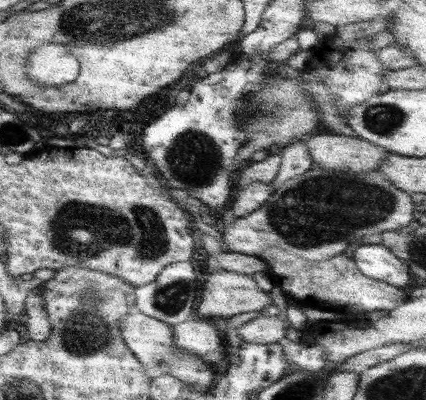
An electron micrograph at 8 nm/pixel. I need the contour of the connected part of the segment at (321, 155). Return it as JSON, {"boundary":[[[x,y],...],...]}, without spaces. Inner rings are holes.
{"boundary":[[[318,134],[307,137],[307,149],[314,165],[321,169],[368,173],[379,170],[388,156],[385,148],[373,145],[357,136]]]}

